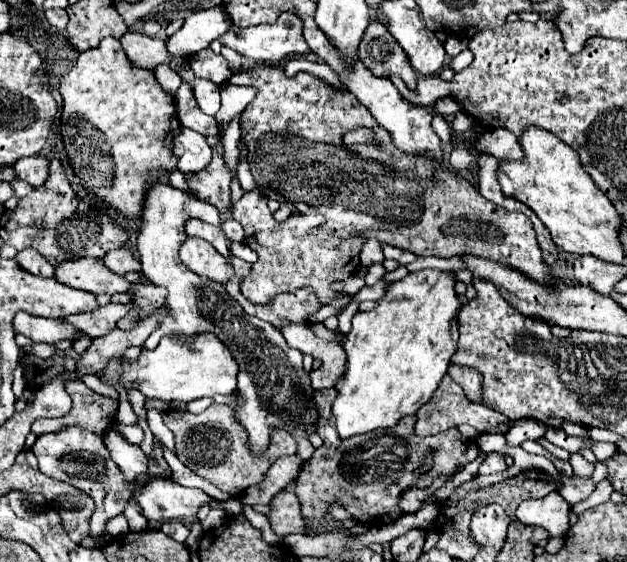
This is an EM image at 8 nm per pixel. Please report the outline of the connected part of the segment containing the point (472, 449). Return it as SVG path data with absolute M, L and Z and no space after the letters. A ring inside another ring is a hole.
M335 388L315 390L315 404L319 410L317 434L323 438L323 446L315 450L311 460L303 464L295 480L295 494L301 500L301 512L309 522L321 522L327 514L327 504L341 502L357 522L377 526L391 524L403 514L399 508L399 496L407 488L425 488L441 472L453 476L459 468L477 458L477 442L463 438L457 428L449 428L437 436L415 438L415 416L407 416L403 422L397 422L387 430L373 430L371 434L339 438L331 412L333 400ZM427 456L431 456L433 464L425 474L417 476L415 470L425 464Z

